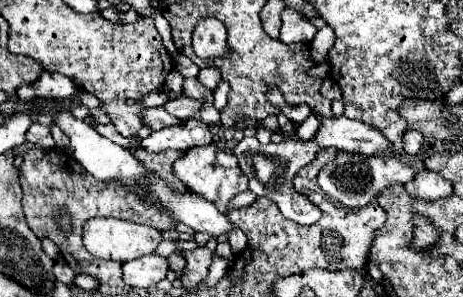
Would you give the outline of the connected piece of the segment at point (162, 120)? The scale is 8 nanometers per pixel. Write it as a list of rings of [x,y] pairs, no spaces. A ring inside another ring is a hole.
[[[158,106],[158,108],[144,108],[144,112],[142,112],[142,122],[144,122],[150,130],[160,130],[160,128],[164,128],[164,126],[178,124],[178,122],[182,122],[182,120],[170,116],[162,106]]]

